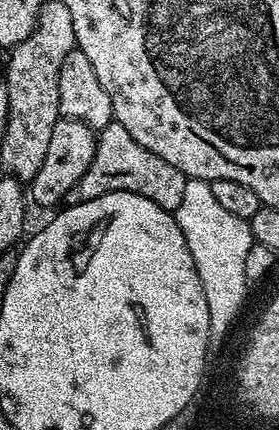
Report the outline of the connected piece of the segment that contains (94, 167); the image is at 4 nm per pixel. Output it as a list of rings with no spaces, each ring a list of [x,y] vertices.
[[[109,122],[100,132],[96,152],[92,156],[92,164],[88,164],[88,172],[72,184],[64,199],[66,206],[75,206],[88,200],[96,200],[96,196],[104,196],[108,192],[132,192],[136,196],[144,196],[152,200],[160,208],[177,212],[180,199],[184,197],[184,184],[187,176],[180,168],[172,168],[168,160],[160,160],[156,152],[148,152],[144,144],[136,144],[124,128],[124,124]]]

